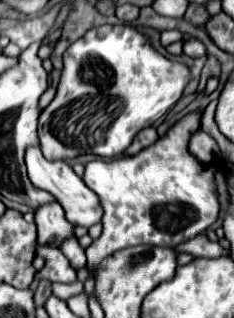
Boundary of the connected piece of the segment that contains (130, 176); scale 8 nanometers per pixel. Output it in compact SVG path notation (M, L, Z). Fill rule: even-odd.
M190 113L184 119L180 119L166 137L160 137L154 145L148 149L140 151L138 155L132 157L118 157L118 159L94 159L86 163L84 171L84 183L100 197L100 205L104 209L102 225L104 231L98 239L92 241L92 245L86 249L88 257L88 271L90 277L96 279L100 263L110 257L112 253L132 247L132 245L160 245L160 247L176 247L200 233L204 233L216 219L218 219L218 199L216 199L216 189L214 189L214 165L204 167L200 165L190 153L188 153L188 139L190 133L194 133L200 127L200 113Z

